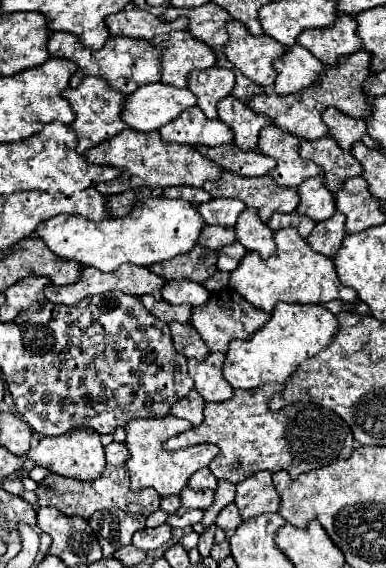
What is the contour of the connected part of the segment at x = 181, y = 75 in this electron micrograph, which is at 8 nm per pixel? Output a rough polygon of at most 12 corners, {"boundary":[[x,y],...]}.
{"boundary":[[187,31],[159,35],[163,85],[185,87],[189,71],[215,65],[211,47]]}

